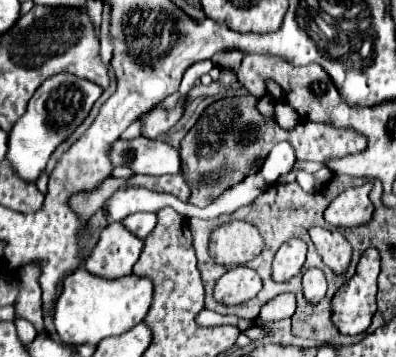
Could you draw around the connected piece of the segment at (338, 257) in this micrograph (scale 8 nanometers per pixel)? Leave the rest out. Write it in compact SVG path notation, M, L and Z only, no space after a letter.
M310 228L310 238L324 264L330 266L336 274L342 274L352 256L352 246L346 242L346 238L326 228Z

